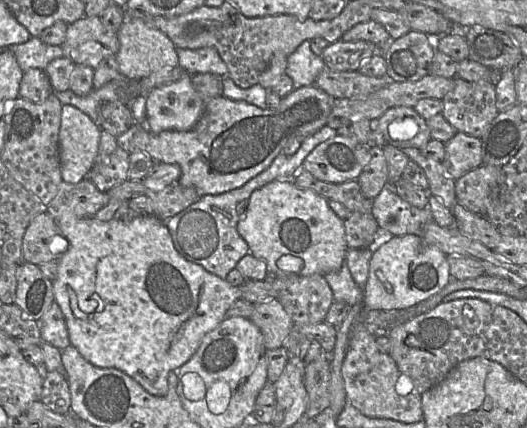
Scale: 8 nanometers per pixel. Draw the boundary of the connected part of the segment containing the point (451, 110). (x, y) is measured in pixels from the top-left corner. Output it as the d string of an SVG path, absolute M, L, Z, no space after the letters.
M455 77L455 85L442 99L442 115L457 130L481 138L499 113L492 81L470 82Z

